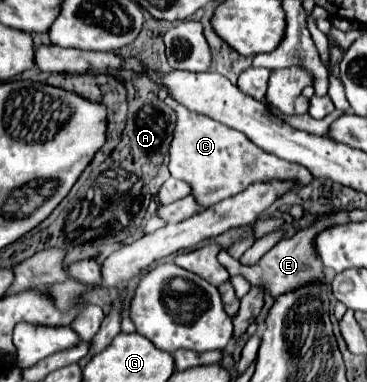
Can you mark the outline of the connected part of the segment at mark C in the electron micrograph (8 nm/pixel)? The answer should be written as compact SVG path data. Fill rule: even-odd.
M171 96L165 98L165 104L169 104L177 112L173 144L169 150L169 172L173 178L181 178L187 184L191 184L193 188L191 194L201 202L203 208L209 208L215 202L239 194L253 182L267 182L273 178L281 178L305 186L313 180L311 172L305 166L285 162L283 158L275 158L273 154L249 142L245 134L229 130L227 126L221 126L219 122L213 122L203 114L187 110L185 106L177 104L177 100L173 100Z

